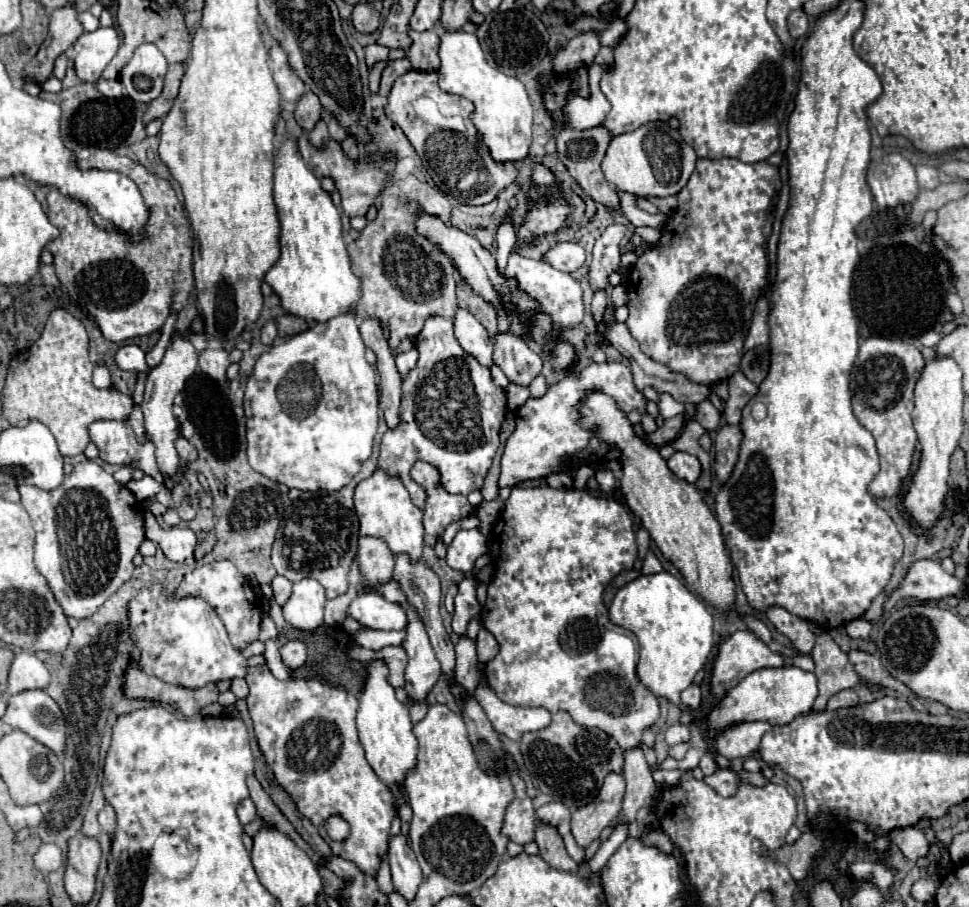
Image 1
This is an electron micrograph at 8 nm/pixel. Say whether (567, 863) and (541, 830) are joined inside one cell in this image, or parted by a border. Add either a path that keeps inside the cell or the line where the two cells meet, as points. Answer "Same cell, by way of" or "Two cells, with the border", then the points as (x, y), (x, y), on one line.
Same cell, by way of (552, 847)

